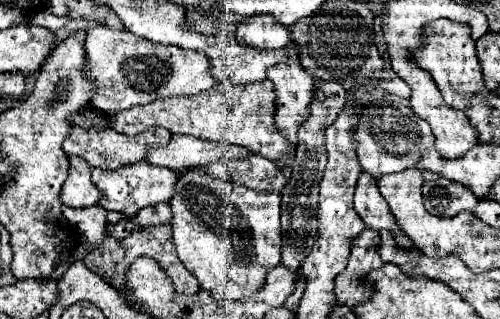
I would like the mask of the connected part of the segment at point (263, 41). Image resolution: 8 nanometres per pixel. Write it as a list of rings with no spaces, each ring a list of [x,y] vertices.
[[[255,16],[239,22],[235,37],[239,43],[261,50],[283,48],[291,42],[289,28],[277,24],[271,16]]]

